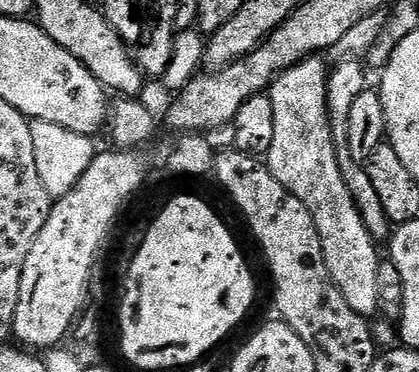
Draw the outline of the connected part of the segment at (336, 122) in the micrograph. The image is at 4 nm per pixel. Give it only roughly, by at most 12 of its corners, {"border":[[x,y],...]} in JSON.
{"border":[[359,59],[328,73],[328,121],[342,182],[372,239],[394,231],[364,165],[350,155],[350,110],[366,90]]}

